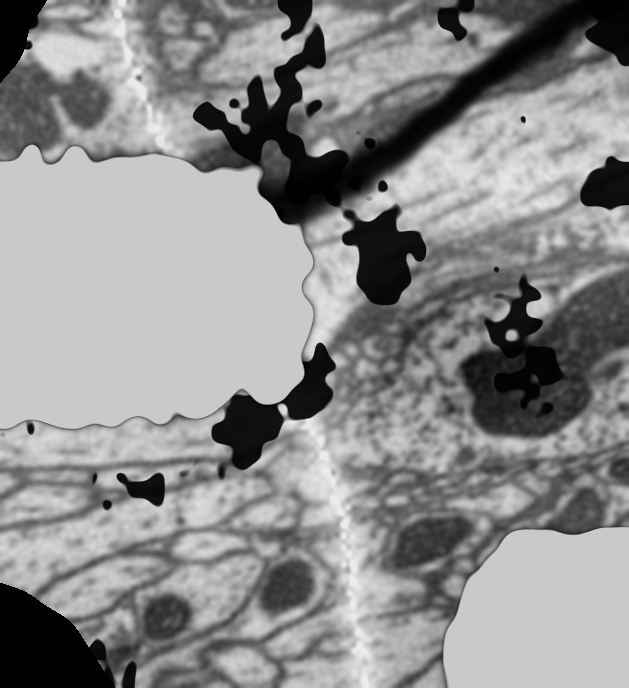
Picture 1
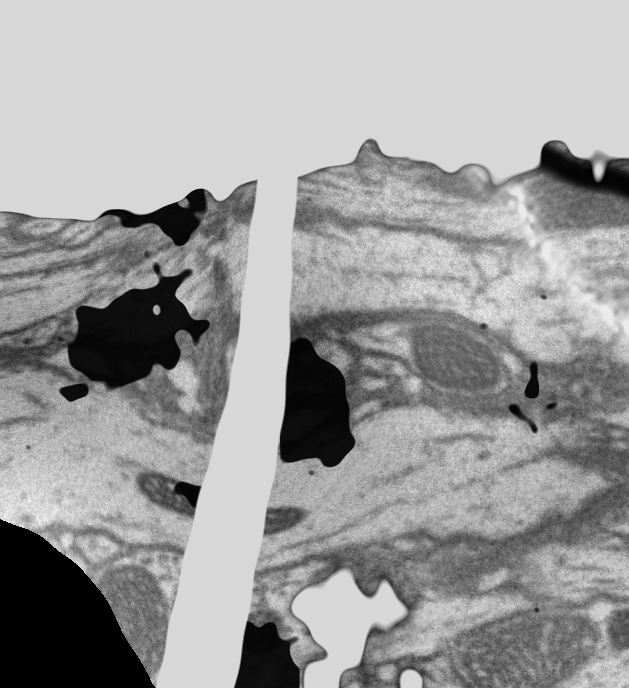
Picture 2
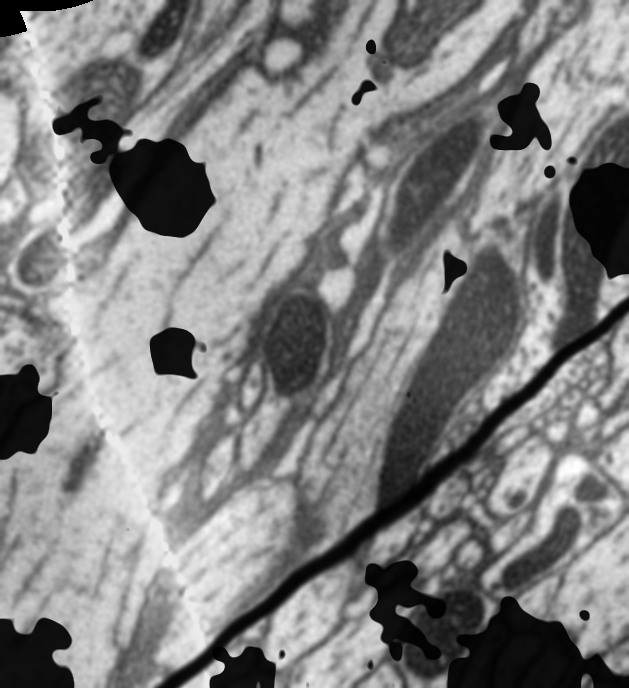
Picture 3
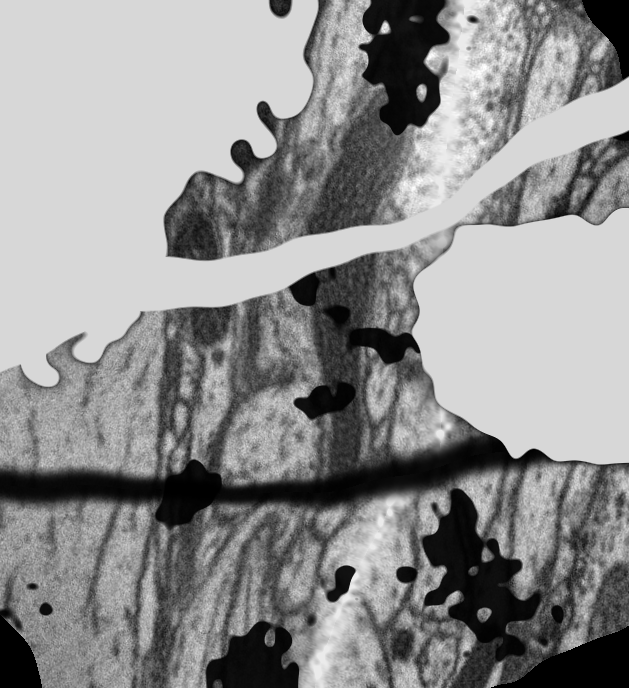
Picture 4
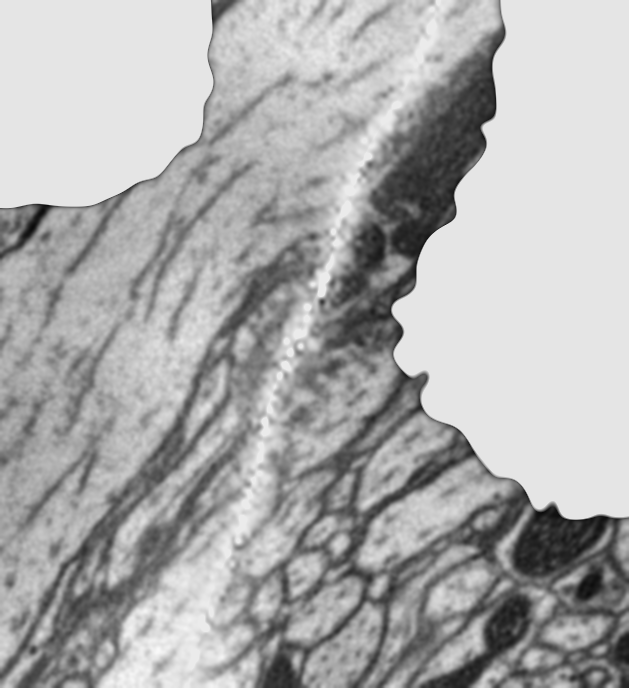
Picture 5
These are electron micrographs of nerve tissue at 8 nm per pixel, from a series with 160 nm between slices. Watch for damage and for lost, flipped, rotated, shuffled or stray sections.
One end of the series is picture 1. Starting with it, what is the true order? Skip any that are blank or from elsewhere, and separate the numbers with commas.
1, 2, 3, 4, 5

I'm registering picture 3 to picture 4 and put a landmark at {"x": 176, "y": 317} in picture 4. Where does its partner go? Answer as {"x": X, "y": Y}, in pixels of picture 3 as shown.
{"x": 267, "y": 354}

